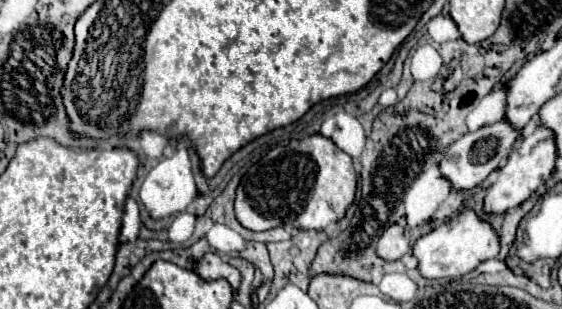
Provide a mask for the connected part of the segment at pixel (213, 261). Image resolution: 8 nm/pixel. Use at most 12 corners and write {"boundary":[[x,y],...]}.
{"boundary":[[209,252],[195,272],[203,280],[225,278],[235,290],[241,274]]}

